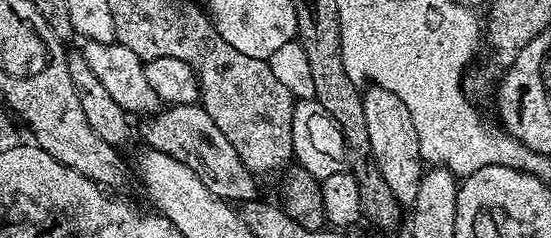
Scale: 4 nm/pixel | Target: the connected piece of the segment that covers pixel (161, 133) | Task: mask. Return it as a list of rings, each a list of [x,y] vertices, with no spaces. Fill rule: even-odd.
[[[170,105],[141,121],[144,122],[138,125],[138,133],[144,136],[143,144],[170,155],[170,159],[178,159],[178,163],[186,163],[186,167],[190,167],[214,195],[229,203],[257,200],[255,174],[242,163],[238,151],[234,151],[234,143],[222,135],[218,123],[206,115],[203,105]]]

